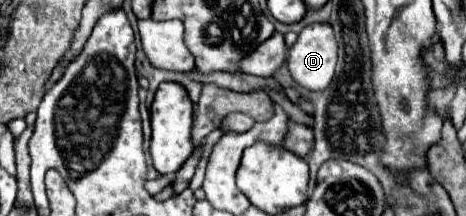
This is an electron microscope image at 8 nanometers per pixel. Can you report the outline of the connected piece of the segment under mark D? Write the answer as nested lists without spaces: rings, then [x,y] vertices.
[[[310,24],[300,34],[288,54],[292,78],[316,92],[326,90],[336,68],[338,44],[330,24]]]

